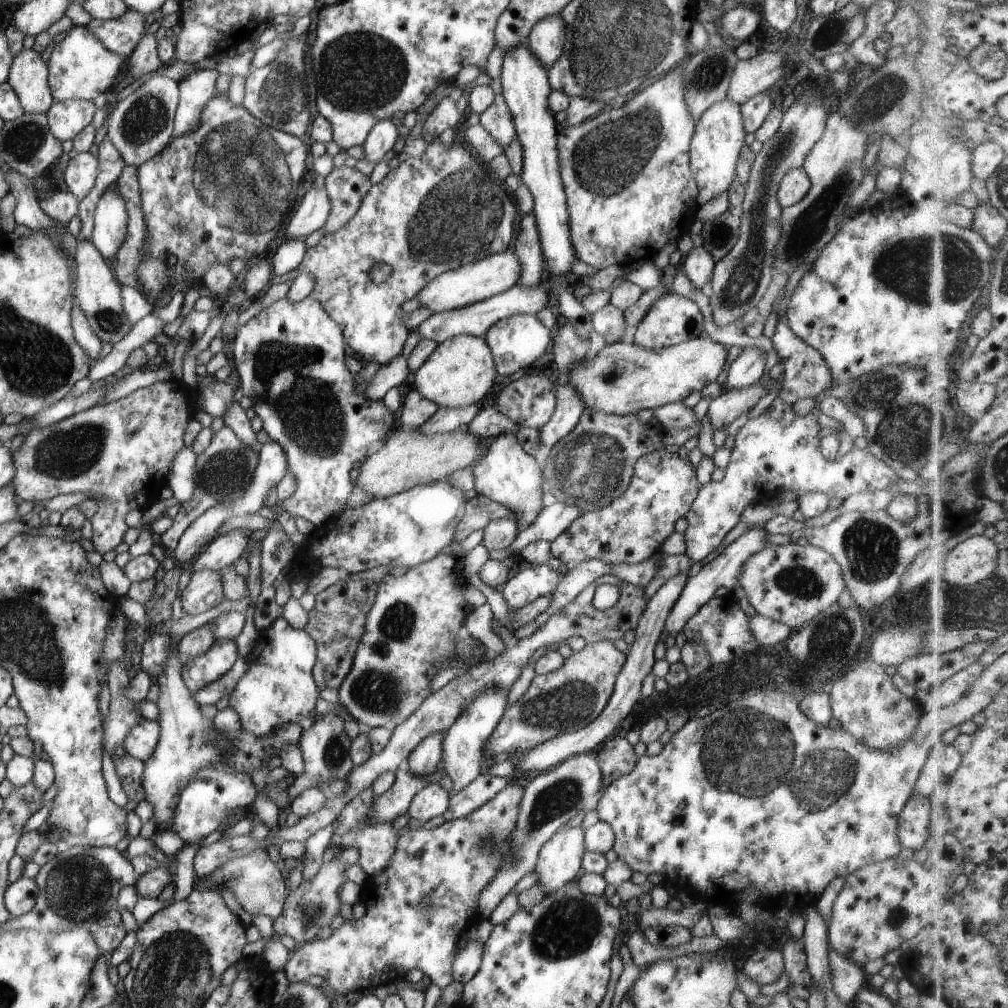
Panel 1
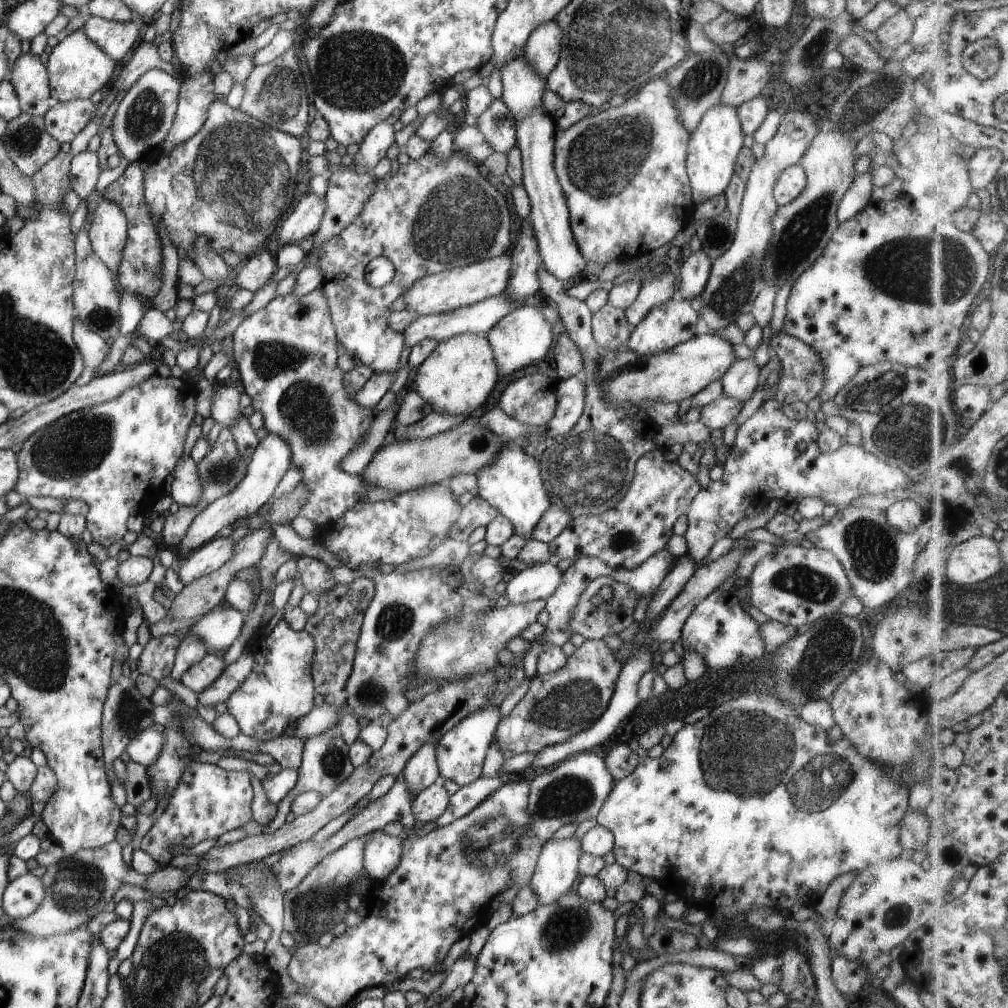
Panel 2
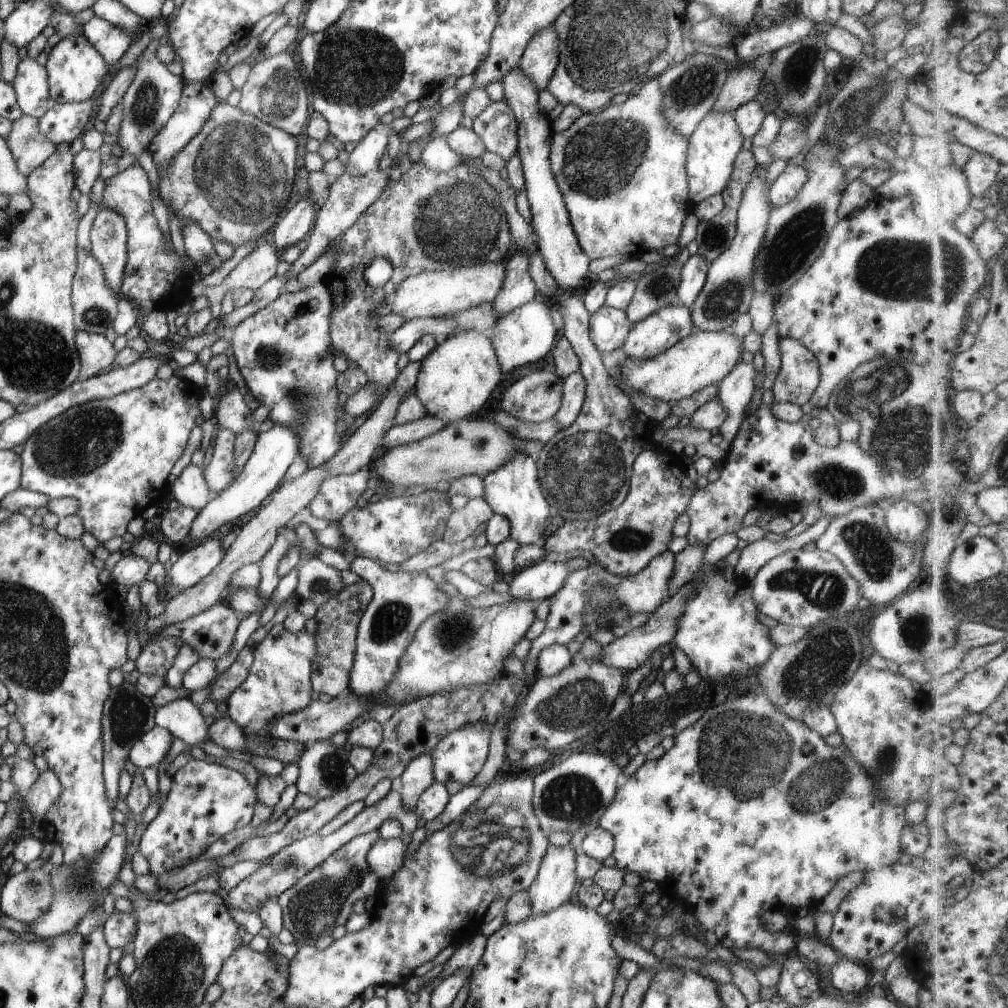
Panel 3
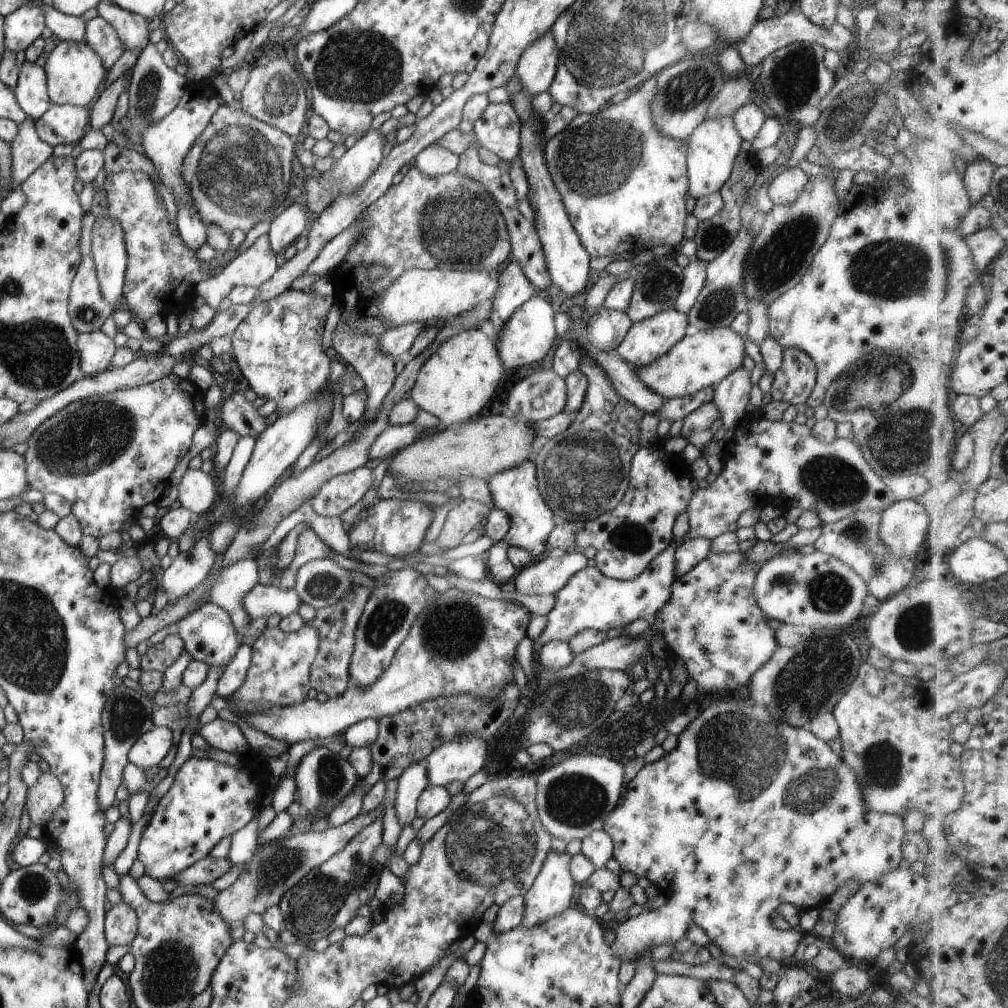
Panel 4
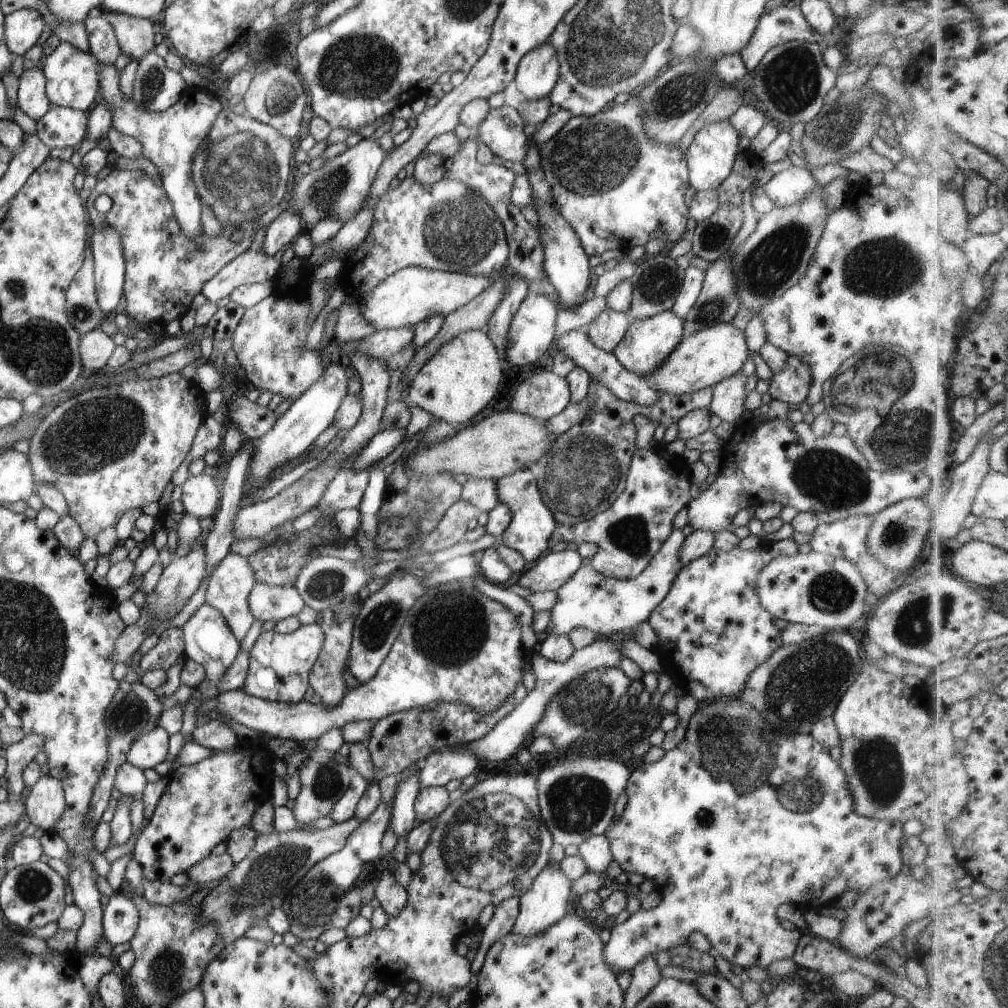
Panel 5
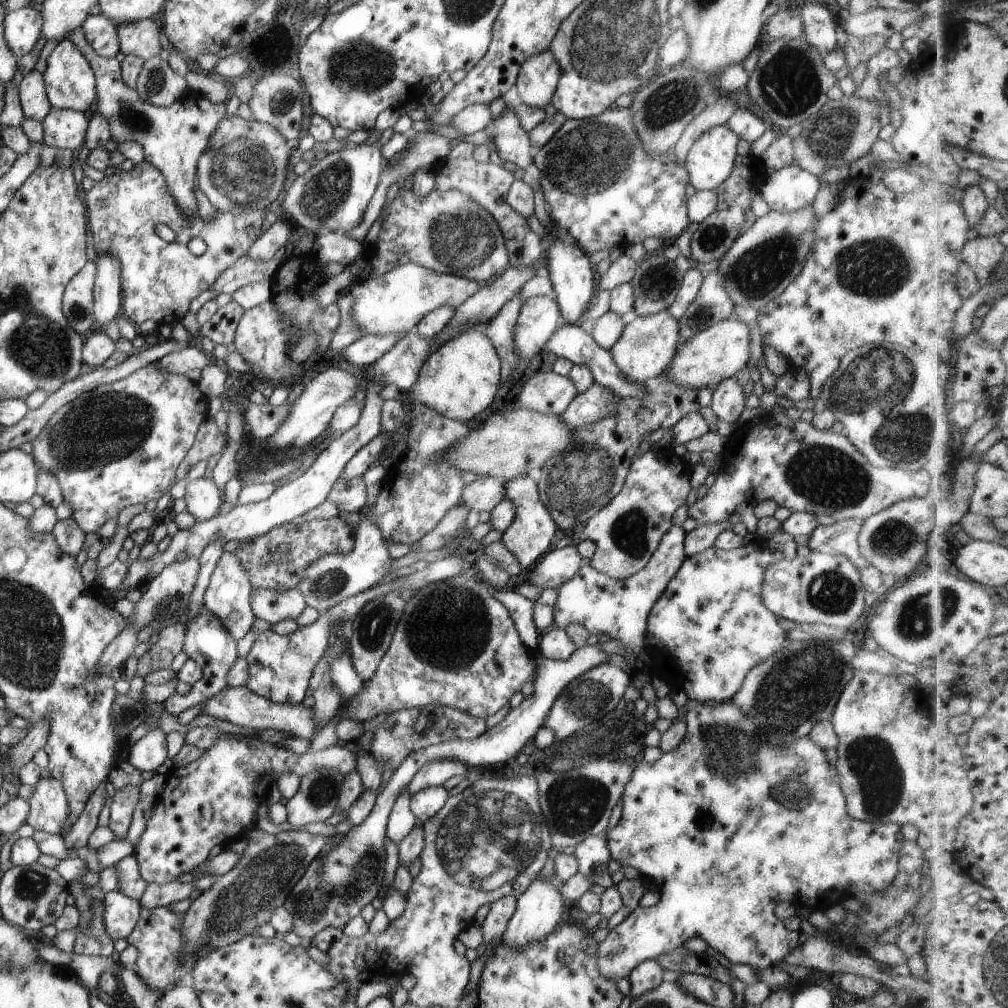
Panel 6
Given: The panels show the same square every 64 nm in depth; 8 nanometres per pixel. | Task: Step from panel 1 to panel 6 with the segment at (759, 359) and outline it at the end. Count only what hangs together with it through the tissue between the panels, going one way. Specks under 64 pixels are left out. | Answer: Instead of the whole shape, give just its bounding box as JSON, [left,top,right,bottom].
[711,376,744,424]

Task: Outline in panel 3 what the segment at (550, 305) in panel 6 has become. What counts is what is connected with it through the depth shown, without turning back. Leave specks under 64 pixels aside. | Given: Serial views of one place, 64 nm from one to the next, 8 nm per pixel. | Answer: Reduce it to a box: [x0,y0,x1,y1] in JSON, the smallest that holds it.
[488,300,556,372]

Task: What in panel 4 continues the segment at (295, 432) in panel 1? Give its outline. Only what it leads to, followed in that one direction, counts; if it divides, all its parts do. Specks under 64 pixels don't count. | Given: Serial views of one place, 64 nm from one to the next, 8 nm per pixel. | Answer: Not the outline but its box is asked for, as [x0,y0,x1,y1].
[229,276,373,517]

